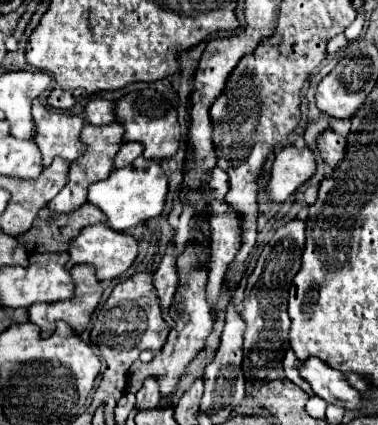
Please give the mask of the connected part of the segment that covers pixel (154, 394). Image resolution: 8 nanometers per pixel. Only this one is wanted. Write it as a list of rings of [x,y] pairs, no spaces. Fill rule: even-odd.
[[[150,377],[144,381],[142,389],[136,393],[136,407],[138,409],[150,409],[160,405],[160,385],[156,383],[156,377]]]

